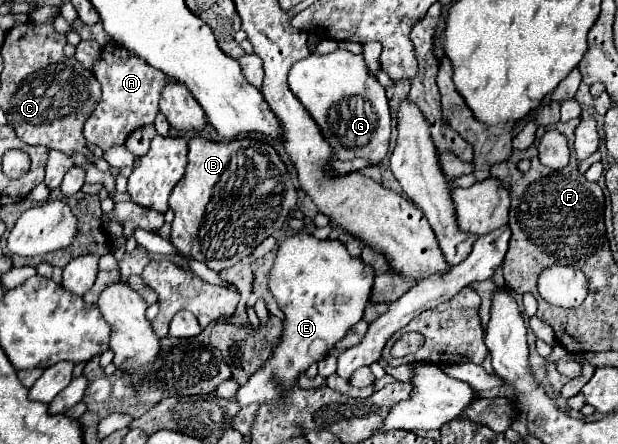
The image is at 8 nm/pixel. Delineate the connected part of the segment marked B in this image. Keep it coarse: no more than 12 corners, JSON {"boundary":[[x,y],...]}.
{"boundary":[[188,143],[170,243],[214,271],[284,225],[272,145]]}

